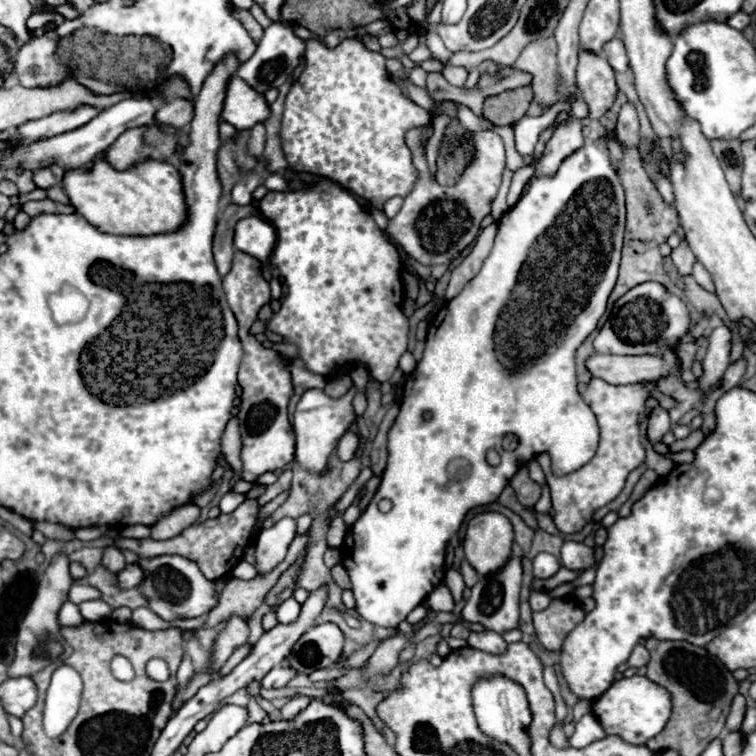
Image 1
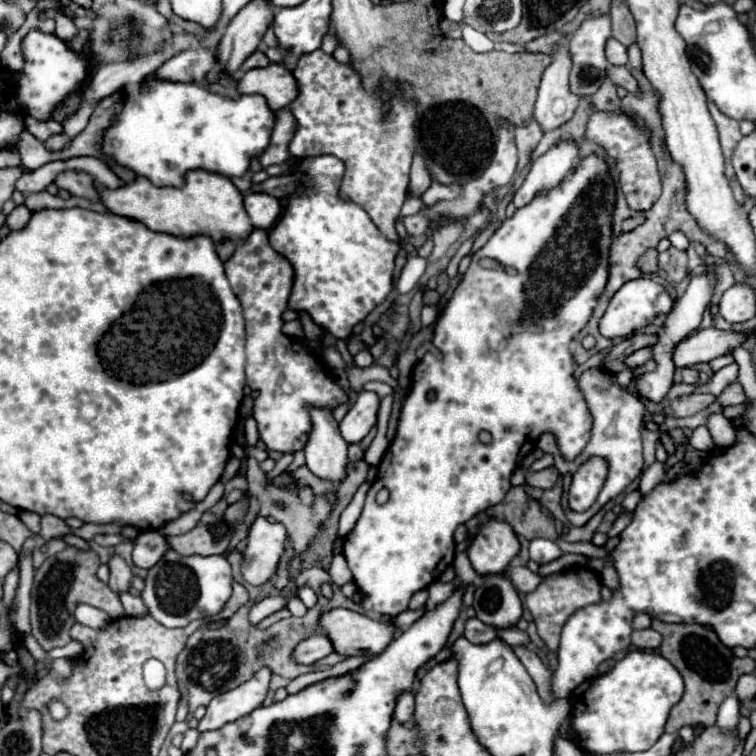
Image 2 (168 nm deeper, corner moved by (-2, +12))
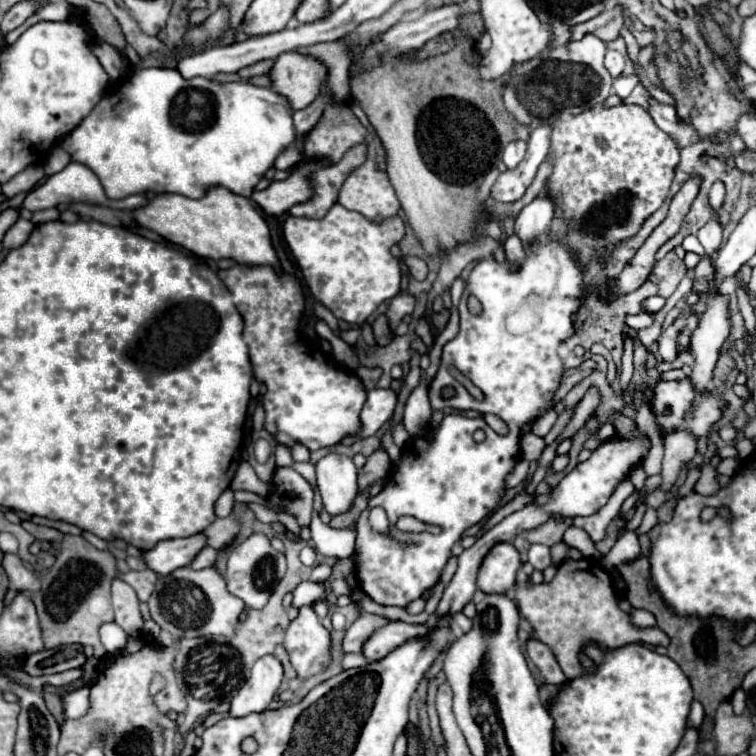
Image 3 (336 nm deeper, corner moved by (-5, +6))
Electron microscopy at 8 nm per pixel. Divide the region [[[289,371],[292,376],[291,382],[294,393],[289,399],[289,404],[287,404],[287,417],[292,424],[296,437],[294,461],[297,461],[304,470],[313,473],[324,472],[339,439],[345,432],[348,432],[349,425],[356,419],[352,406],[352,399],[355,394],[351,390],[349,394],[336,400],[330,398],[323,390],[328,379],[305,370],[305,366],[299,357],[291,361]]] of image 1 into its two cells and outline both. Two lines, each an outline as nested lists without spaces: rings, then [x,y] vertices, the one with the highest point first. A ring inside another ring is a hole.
[[[299,357],[291,361],[289,371],[292,376],[291,382],[294,387],[294,393],[289,399],[289,404],[287,404],[287,417],[290,420],[289,422],[292,424],[295,408],[297,408],[297,403],[301,399],[303,392],[305,392],[305,390],[308,390],[309,388],[323,390],[328,379],[323,378],[323,376],[319,376],[319,374],[313,374],[312,372],[309,372],[309,370],[305,370],[305,366],[303,366],[303,362],[301,362],[301,359]]]
[[[309,388],[303,392],[295,408],[292,427],[296,437],[294,461],[297,461],[304,470],[320,473],[326,469],[339,439],[348,432],[349,425],[356,419],[352,406],[353,396],[355,396],[353,390],[336,400],[330,398],[322,389]]]

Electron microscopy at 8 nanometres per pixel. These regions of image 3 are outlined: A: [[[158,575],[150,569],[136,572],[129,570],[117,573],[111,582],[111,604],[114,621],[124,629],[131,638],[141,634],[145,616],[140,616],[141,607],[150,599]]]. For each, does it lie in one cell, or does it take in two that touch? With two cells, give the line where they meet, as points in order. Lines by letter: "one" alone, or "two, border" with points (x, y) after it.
A: two, border (116, 577), (125, 581), (135, 591), (137, 598), (142, 604)

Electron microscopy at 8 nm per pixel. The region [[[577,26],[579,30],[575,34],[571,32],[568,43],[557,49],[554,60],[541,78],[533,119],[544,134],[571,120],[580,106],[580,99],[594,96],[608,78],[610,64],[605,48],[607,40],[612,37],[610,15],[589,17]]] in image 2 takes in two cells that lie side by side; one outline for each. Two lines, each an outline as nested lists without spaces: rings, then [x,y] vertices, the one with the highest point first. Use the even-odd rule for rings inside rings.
[[[610,15],[589,17],[577,26],[579,26],[579,30],[575,34],[571,32],[567,43],[571,57],[569,86],[571,92],[582,99],[583,97],[594,96],[605,79],[608,78],[610,64],[605,54],[605,48],[607,40],[612,37],[611,17]]]
[[[562,45],[553,55],[550,66],[543,72],[541,78],[541,85],[539,86],[539,94],[537,95],[536,104],[534,106],[535,112],[533,119],[539,124],[541,131],[544,134],[549,131],[559,128],[571,120],[577,109],[580,106],[580,98],[573,94],[569,86],[569,71],[571,70],[571,57],[569,52],[569,45]]]

